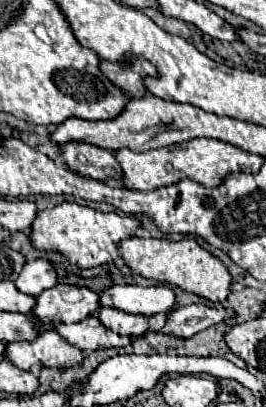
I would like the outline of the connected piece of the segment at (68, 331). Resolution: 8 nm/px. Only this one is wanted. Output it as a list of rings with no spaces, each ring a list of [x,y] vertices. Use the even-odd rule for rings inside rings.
[[[86,316],[80,322],[74,324],[56,324],[54,330],[72,346],[80,348],[82,352],[92,352],[96,348],[120,348],[120,346],[128,346],[132,342],[132,338],[122,338],[118,334],[110,334],[110,330],[106,330],[102,326],[102,322],[98,322],[96,316]]]

